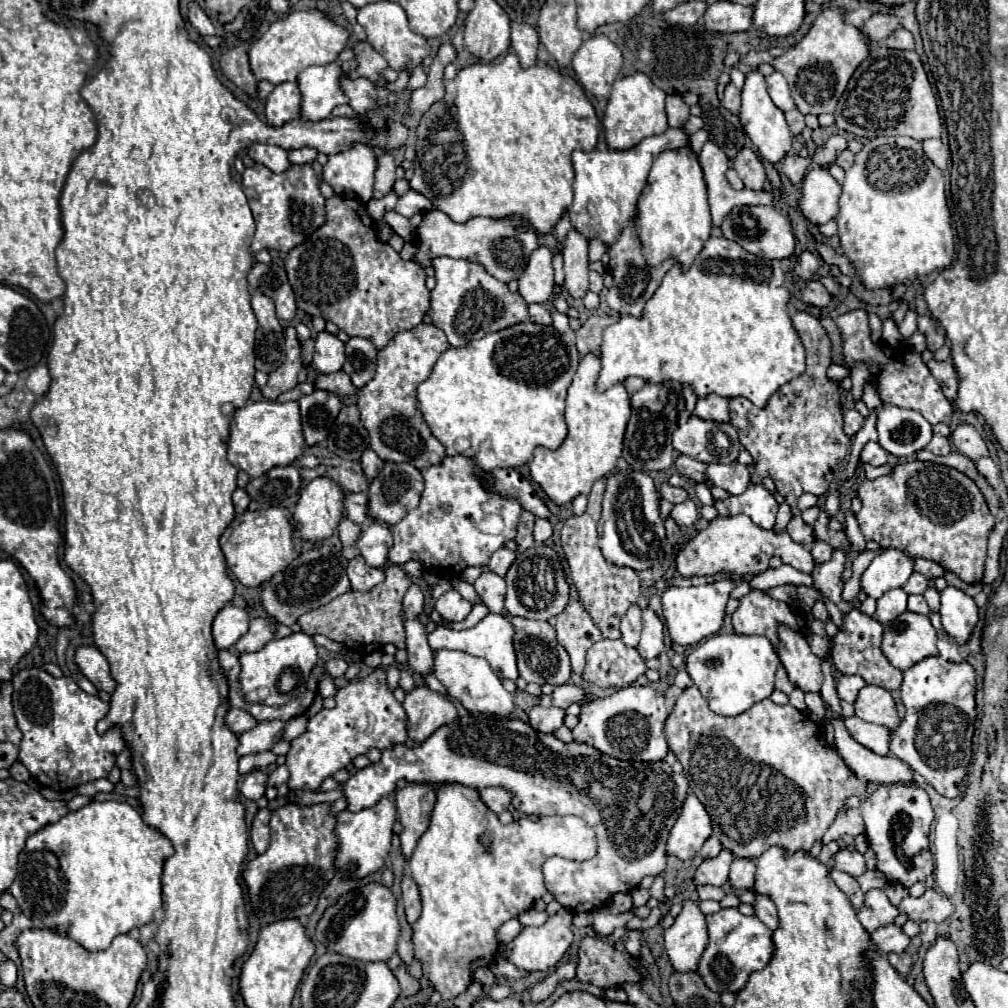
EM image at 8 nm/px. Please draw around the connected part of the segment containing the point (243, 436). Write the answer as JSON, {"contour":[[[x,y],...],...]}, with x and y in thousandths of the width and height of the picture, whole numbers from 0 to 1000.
{"contour":[[[256,398],[238,404],[228,420],[226,455],[248,473],[262,471],[268,463],[288,461],[302,451],[304,436],[300,428],[300,414],[294,398]]]}

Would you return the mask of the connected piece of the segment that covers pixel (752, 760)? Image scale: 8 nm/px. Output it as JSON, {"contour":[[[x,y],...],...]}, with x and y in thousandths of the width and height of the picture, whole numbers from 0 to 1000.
{"contour":[[[687,680],[671,693],[661,713],[659,729],[679,761],[685,785],[698,797],[702,809],[706,809],[708,828],[712,828],[716,840],[724,842],[730,850],[750,852],[766,838],[778,840],[780,846],[788,846],[790,842],[802,844],[808,834],[815,832],[837,795],[845,789],[857,791],[859,787],[859,777],[855,777],[819,737],[815,721],[786,699],[770,699],[758,693],[730,711],[718,711],[706,707],[692,682]]]}

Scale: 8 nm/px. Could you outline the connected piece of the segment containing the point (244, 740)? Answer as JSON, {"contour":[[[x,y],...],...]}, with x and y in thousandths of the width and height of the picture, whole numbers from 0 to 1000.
{"contour":[[[278,713],[256,717],[252,723],[238,729],[236,749],[250,749],[250,747],[270,743],[280,733],[282,721],[284,721],[284,715],[278,715]]]}

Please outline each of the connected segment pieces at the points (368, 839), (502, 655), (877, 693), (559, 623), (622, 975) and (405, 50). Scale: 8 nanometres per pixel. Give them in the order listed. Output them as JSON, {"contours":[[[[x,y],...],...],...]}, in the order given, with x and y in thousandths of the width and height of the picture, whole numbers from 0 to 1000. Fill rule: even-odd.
{"contours":[[[[379,791],[371,801],[359,803],[359,805],[339,805],[333,809],[335,818],[333,818],[333,828],[337,832],[335,848],[333,848],[333,860],[337,866],[341,866],[347,872],[359,872],[371,864],[375,864],[387,844],[387,834],[389,834],[389,818],[393,816],[393,799],[385,793]]],[[[482,610],[474,620],[460,624],[460,626],[452,626],[452,624],[444,624],[444,622],[435,622],[433,626],[427,628],[427,642],[429,646],[433,646],[435,642],[442,642],[442,644],[454,644],[466,650],[476,650],[478,654],[484,654],[484,658],[488,660],[488,664],[496,670],[496,672],[504,672],[508,676],[512,676],[514,672],[514,664],[512,664],[512,648],[510,648],[510,622],[508,618],[500,612],[500,610]]],[[[859,680],[847,697],[849,711],[877,719],[881,723],[889,723],[893,719],[893,711],[889,705],[889,695],[885,688],[871,680]]],[[[565,596],[562,604],[552,612],[552,628],[554,638],[565,650],[567,666],[577,670],[581,660],[581,648],[591,636],[599,632],[597,626],[575,596]]],[[[579,930],[575,936],[575,953],[571,969],[595,981],[617,979],[619,975],[635,975],[643,963],[631,963],[623,949],[595,930]]],[[[377,1],[377,3],[365,3],[355,9],[353,15],[355,23],[361,27],[367,45],[385,61],[385,66],[391,70],[397,70],[401,66],[409,68],[419,63],[419,59],[427,53],[427,45],[419,35],[413,35],[405,27],[405,19],[401,9],[395,3],[389,1]]]]}

